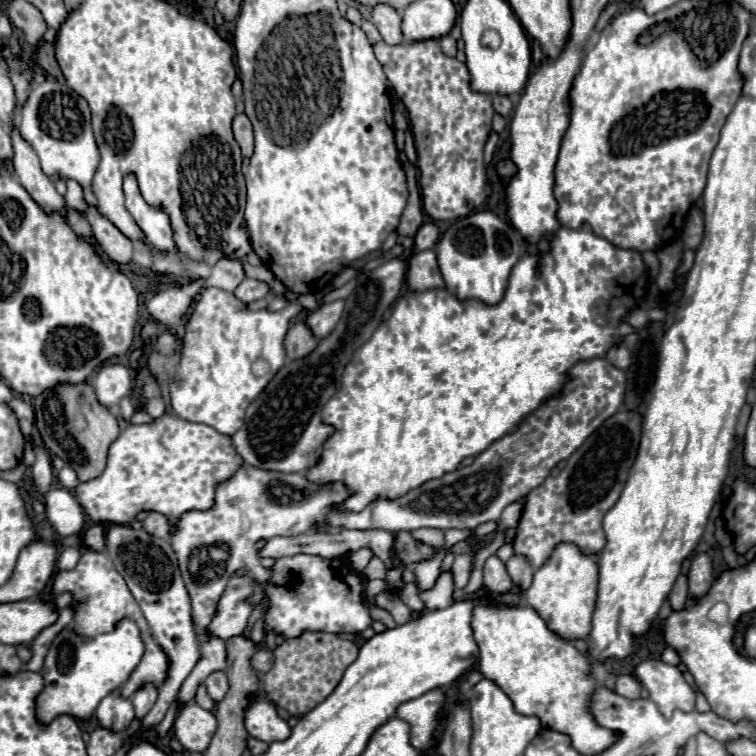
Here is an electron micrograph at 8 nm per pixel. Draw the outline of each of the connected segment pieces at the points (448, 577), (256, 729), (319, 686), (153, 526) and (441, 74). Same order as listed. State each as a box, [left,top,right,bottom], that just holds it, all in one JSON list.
[[420,572,454,612],[244,694,290,742],[262,632,358,716],[144,512,170,538],[374,40,494,220]]

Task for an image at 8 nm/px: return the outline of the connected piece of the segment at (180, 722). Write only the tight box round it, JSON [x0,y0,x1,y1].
[172,704,216,752]

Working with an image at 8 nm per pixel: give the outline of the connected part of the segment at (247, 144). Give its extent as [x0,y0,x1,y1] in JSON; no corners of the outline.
[232,114,254,158]

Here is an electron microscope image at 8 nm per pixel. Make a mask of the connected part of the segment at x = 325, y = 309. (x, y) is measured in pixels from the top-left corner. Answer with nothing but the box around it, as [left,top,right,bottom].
[306,300,344,338]

